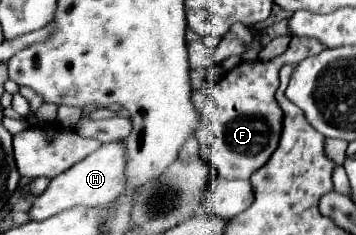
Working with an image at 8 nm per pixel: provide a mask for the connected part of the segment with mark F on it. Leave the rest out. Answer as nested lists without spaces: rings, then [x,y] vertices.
[[[292,39],[284,55],[268,63],[240,63],[220,81],[208,83],[204,89],[192,93],[192,101],[202,115],[202,123],[194,133],[200,141],[200,157],[214,165],[216,179],[248,179],[266,163],[278,147],[282,131],[282,109],[274,99],[278,89],[278,71],[282,65],[297,65],[320,51],[324,51],[324,45],[316,39]]]

